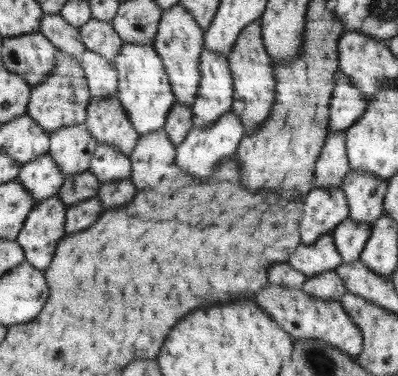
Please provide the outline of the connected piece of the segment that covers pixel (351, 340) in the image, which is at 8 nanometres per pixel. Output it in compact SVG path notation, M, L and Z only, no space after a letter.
M271 282L267 287L255 296L256 303L260 309L268 313L278 322L282 330L286 330L293 341L306 341L306 339L318 339L334 349L342 350L342 353L356 358L363 351L363 334L360 333L358 326L354 325L352 319L348 317L347 311L341 305L341 302L330 301L330 299L318 299L310 297L302 289L290 289L290 287L276 287Z

